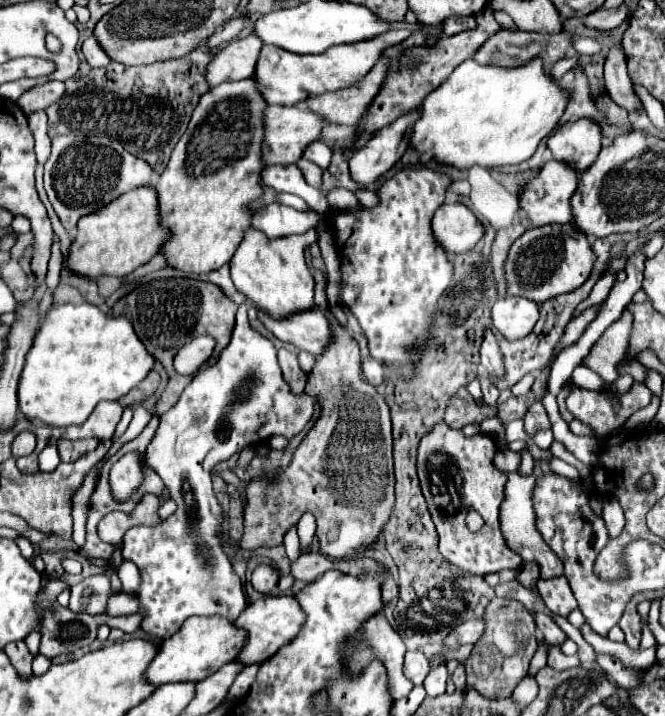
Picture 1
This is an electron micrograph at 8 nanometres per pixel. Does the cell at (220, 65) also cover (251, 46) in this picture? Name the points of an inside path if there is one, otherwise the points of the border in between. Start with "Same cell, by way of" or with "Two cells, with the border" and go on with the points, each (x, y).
Same cell, by way of (233, 50)

